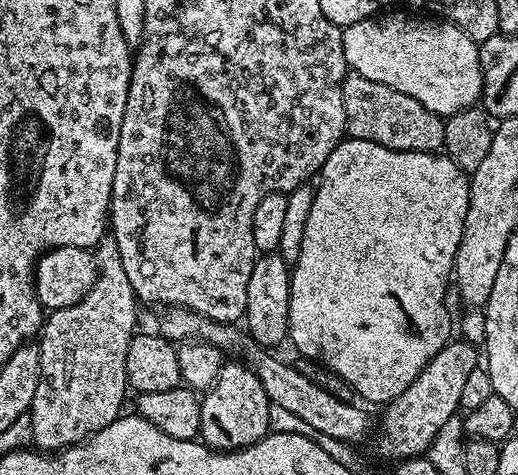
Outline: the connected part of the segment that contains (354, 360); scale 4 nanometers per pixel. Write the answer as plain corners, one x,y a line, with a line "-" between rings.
341,140
340,144
330,151
326,163
318,174
320,186
315,186
314,203
310,207
310,219
304,224
300,257
291,266
290,276
290,311
288,312
287,340
296,344
299,356
304,359
319,359
332,372
339,375
352,388
357,398
362,402
373,401
381,407
396,400
398,395
418,379
418,375
430,363
434,353
433,328
440,317
440,309
446,305
444,292
450,289
450,278
454,273
456,252
460,240
464,237
464,219
468,210
469,178
463,169
457,167
447,155
439,152
411,153
387,149
378,143
369,141

